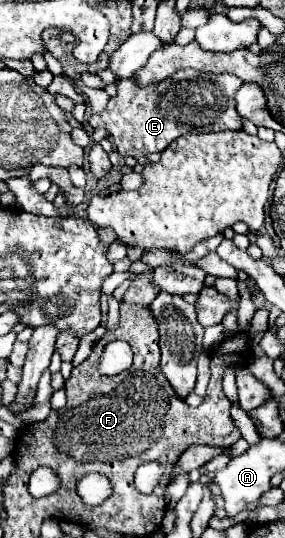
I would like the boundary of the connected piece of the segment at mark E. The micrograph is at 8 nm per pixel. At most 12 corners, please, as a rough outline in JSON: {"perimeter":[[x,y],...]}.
{"perimeter":[[236,75],[122,79],[90,125],[122,157],[242,131]]}

